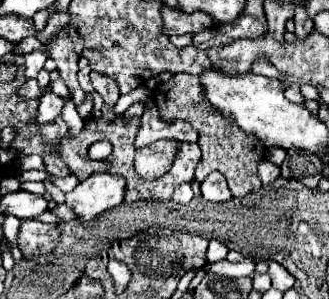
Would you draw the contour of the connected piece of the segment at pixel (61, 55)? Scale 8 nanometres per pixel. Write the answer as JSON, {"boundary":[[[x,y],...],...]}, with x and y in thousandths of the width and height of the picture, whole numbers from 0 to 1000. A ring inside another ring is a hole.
{"boundary":[[[173,110],[173,144],[149,144],[149,157],[155,157],[149,184],[167,197],[173,237],[179,237],[185,264],[198,271],[198,284],[210,291],[228,351],[246,351],[258,338],[264,311],[240,291],[240,271],[234,271],[240,184],[222,171],[222,151],[210,144],[210,130],[198,130],[198,117],[179,117],[179,110]]]}

